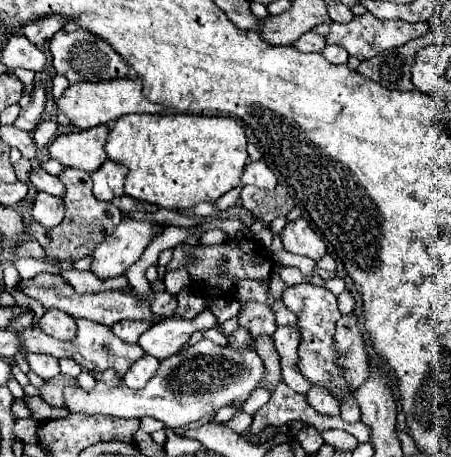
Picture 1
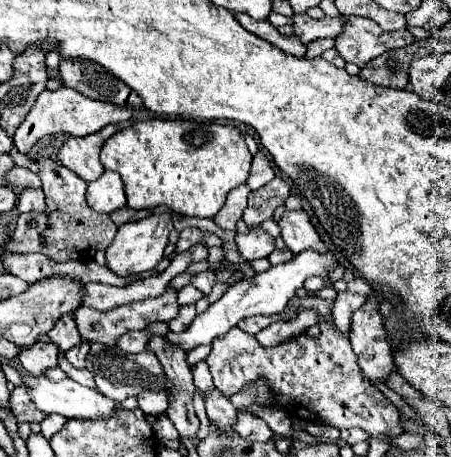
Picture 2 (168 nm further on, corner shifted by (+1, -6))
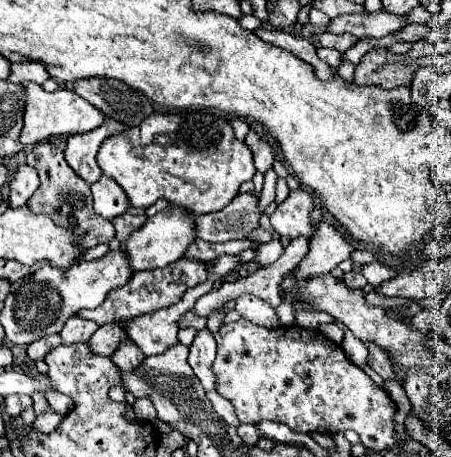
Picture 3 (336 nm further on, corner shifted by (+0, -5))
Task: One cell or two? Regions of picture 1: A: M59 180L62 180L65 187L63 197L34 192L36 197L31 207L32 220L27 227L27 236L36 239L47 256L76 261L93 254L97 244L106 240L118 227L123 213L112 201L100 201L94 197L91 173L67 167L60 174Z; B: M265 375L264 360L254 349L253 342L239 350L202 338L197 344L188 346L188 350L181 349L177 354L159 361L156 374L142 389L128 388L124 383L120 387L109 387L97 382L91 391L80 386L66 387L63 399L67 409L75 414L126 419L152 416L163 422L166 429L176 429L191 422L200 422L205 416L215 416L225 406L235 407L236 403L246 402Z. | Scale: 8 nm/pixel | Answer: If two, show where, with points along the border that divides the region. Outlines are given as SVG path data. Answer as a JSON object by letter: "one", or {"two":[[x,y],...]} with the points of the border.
{"A":{"two":[[62,197],[64,214],[56,225],[49,228],[44,227],[32,219]]},"B":"one"}

